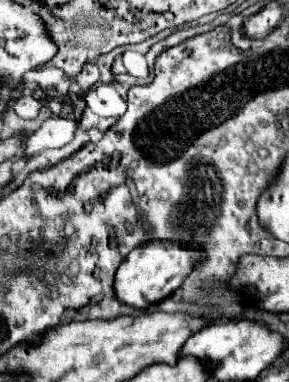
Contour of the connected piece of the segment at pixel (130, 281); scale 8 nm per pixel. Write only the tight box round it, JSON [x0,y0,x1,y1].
[114,240,200,310]

